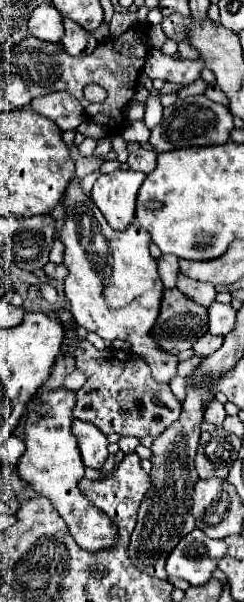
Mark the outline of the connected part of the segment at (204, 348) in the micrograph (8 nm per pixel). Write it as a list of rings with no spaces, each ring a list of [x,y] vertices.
[[[207,333],[205,337],[197,339],[197,343],[193,345],[193,351],[195,351],[199,357],[209,357],[209,355],[213,355],[221,345],[223,345],[223,337],[215,337],[215,335]]]

